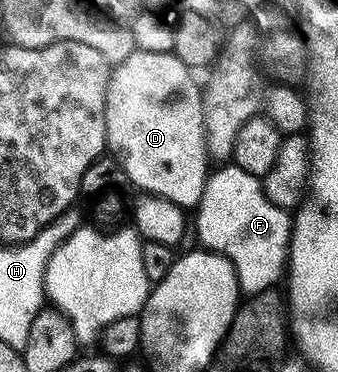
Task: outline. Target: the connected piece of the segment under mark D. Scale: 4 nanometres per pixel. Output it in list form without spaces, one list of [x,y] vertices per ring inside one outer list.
[[[139,49],[133,51],[131,56],[124,62],[117,64],[111,70],[110,84],[108,85],[108,101],[106,102],[106,145],[112,152],[113,158],[124,169],[127,180],[131,184],[134,183],[139,188],[139,192],[147,195],[159,195],[168,201],[172,201],[176,205],[180,205],[183,209],[194,209],[201,199],[201,191],[205,187],[205,181],[208,174],[208,156],[206,151],[206,133],[204,127],[204,109],[202,108],[202,90],[199,80],[194,80],[195,72],[191,67],[186,65],[184,61],[177,58],[174,53],[166,52],[148,52]]]

